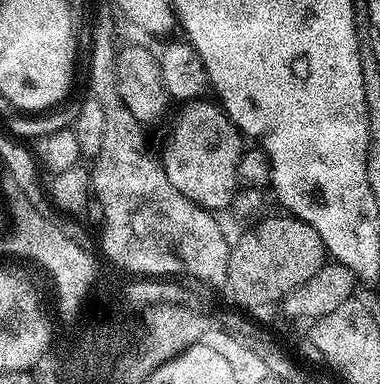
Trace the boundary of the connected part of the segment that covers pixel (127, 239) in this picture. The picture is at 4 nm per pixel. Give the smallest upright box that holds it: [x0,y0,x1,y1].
[89,35,231,287]

